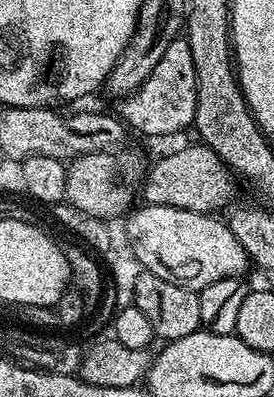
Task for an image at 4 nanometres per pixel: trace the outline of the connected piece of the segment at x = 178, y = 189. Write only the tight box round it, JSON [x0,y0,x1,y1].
[141,142,235,214]

